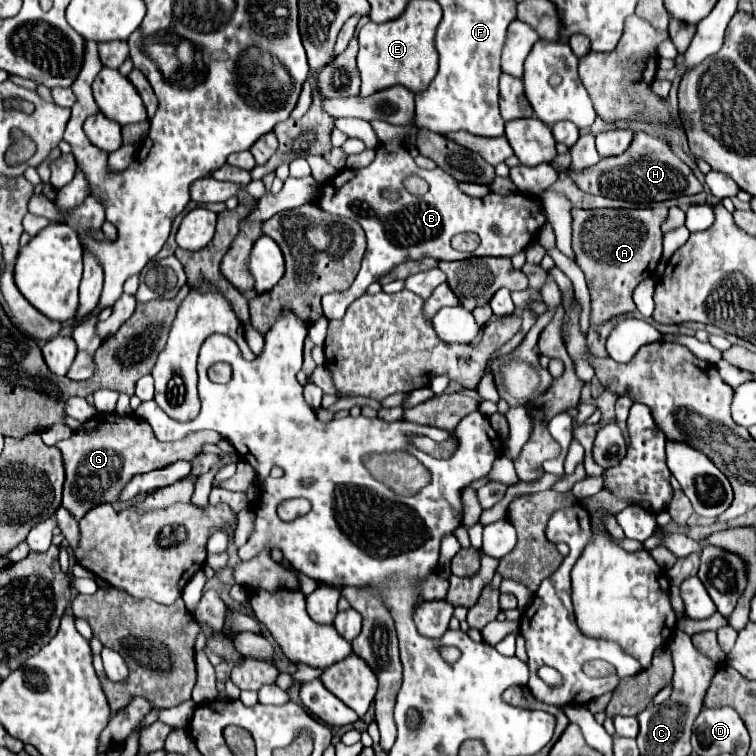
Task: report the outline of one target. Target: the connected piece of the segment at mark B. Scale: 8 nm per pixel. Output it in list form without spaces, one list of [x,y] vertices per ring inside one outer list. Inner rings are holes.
[[[394,138],[390,142],[382,142],[378,148],[376,148],[376,158],[362,170],[350,170],[350,168],[344,168],[342,172],[338,172],[338,176],[334,176],[320,192],[320,198],[318,198],[318,204],[320,208],[324,210],[340,210],[342,216],[348,216],[348,218],[354,218],[366,232],[366,240],[368,240],[368,248],[366,248],[366,254],[364,254],[364,260],[362,260],[362,268],[354,280],[354,284],[344,290],[344,292],[330,292],[326,294],[326,298],[322,298],[322,312],[328,320],[340,320],[346,312],[346,308],[356,300],[360,298],[366,288],[376,282],[380,276],[384,276],[386,272],[390,272],[396,264],[400,262],[406,262],[408,258],[410,260],[420,260],[420,258],[436,258],[436,260],[464,260],[468,257],[500,257],[500,258],[512,258],[516,256],[518,252],[526,250],[526,246],[534,240],[534,234],[548,222],[546,218],[546,212],[540,204],[540,200],[536,198],[530,198],[530,196],[522,196],[522,194],[510,194],[510,196],[500,196],[500,194],[486,194],[484,198],[470,198],[466,196],[464,192],[460,192],[458,188],[458,182],[446,174],[444,170],[440,168],[434,168],[434,170],[422,170],[416,166],[414,158],[408,154],[408,148],[402,144],[402,140]],[[408,176],[420,176],[428,182],[430,190],[418,198],[418,196],[412,196],[406,188],[404,188],[404,178]],[[382,188],[394,188],[394,190],[400,190],[400,200],[398,202],[390,202],[390,200],[384,200],[380,196],[380,190]],[[492,224],[498,224],[500,226],[500,232],[494,232],[492,230]],[[460,232],[476,232],[480,236],[480,246],[472,252],[472,254],[466,254],[466,252],[456,252],[452,246],[450,246],[450,238],[454,234],[460,234]]]

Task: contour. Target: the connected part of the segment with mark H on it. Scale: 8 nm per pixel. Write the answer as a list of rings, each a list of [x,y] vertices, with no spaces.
[[[638,132],[630,144],[630,148],[614,158],[602,158],[596,166],[590,166],[582,172],[566,170],[552,162],[552,166],[558,172],[568,174],[576,186],[588,194],[600,194],[606,198],[618,198],[634,204],[650,204],[650,202],[662,202],[670,198],[680,198],[686,194],[698,194],[704,190],[702,182],[696,180],[694,172],[674,156],[670,146],[654,136],[648,136],[646,132]]]

